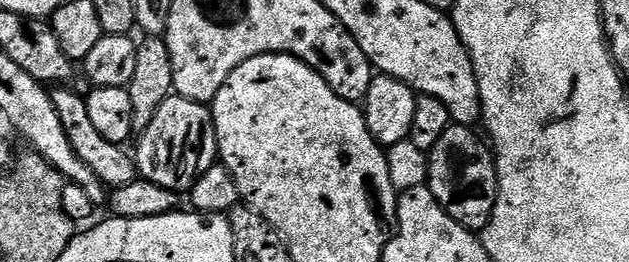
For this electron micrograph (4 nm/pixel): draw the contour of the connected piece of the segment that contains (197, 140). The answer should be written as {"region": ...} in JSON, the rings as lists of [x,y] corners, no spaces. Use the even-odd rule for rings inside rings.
{"region":[[[174,93],[170,98],[156,109],[156,117],[137,136],[138,152],[133,152],[132,158],[137,166],[139,176],[150,183],[160,185],[164,189],[175,193],[189,192],[195,181],[208,173],[218,162],[218,138],[214,128],[214,116],[211,108],[204,103],[197,103],[191,99],[185,99],[183,95]]]}

